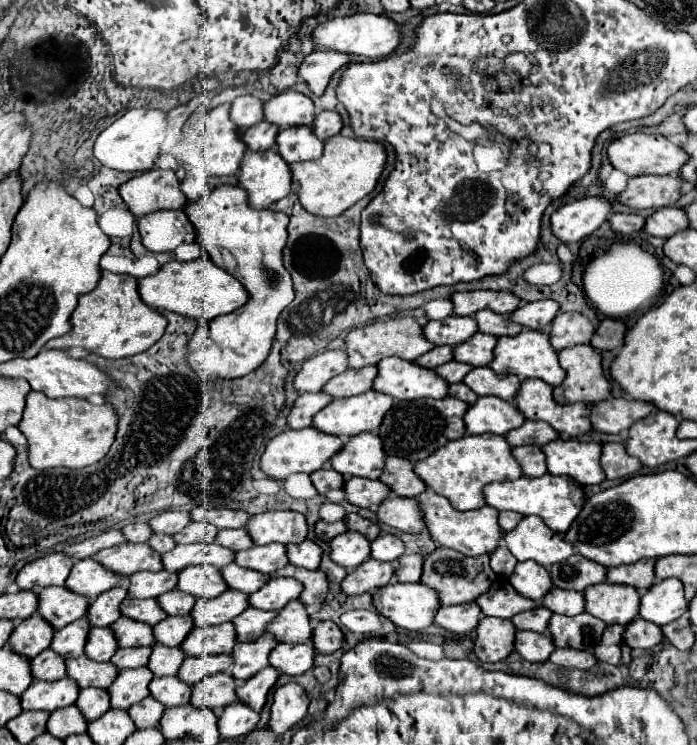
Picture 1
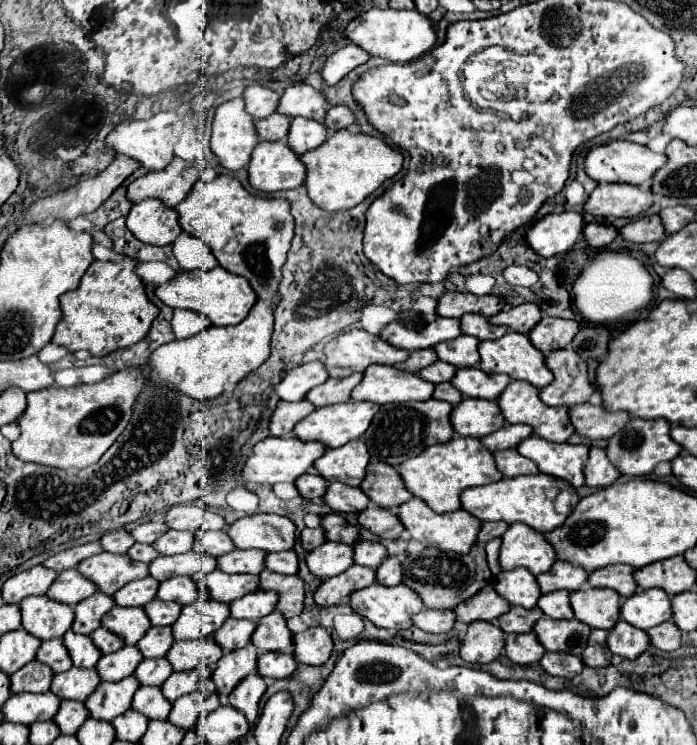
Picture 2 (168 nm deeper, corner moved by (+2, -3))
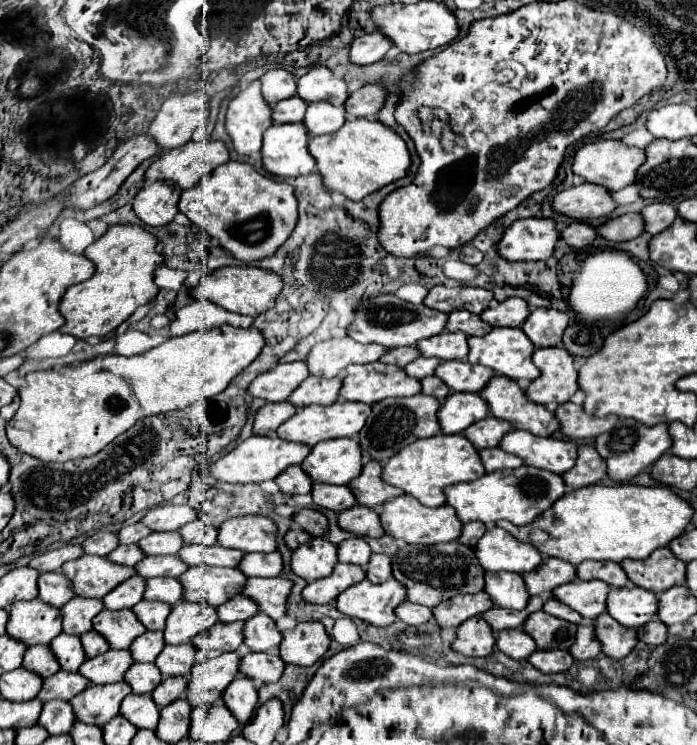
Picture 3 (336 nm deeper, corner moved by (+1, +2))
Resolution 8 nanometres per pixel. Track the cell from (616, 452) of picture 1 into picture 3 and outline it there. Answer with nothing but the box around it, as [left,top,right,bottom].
[562,444,606,488]

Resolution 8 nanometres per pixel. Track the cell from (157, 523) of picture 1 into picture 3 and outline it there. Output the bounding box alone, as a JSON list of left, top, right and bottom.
[118,522,150,544]

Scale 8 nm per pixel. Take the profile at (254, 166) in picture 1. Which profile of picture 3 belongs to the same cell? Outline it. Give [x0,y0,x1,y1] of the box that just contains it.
[262,122,316,176]

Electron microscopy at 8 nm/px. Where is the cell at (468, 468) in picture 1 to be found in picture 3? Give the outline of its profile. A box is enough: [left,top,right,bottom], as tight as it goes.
[382,434,486,508]

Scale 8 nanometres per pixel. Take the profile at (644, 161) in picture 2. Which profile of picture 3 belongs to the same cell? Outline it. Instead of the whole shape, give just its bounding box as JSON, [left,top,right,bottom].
[572,140,644,192]

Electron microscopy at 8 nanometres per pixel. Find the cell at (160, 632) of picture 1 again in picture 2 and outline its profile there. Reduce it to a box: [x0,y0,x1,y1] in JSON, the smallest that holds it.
[137,627,173,657]

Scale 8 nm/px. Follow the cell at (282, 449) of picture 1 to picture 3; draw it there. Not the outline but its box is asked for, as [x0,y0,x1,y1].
[202,436,310,484]

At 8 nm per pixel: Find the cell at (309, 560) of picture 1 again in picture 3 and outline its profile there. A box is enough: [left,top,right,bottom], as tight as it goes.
[238,552,282,578]

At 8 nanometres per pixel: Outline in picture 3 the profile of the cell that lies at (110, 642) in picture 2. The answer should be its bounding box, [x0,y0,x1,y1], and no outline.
[80,630,110,658]

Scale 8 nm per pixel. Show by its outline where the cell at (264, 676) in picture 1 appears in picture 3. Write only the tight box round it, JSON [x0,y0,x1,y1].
[222,676,258,724]

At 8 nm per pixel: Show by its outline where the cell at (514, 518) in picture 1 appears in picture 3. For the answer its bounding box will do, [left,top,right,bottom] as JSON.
[458,522,486,546]

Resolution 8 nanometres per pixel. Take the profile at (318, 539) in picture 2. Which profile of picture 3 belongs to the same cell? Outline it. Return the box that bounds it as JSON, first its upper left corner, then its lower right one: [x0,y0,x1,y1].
[284,530,310,550]

